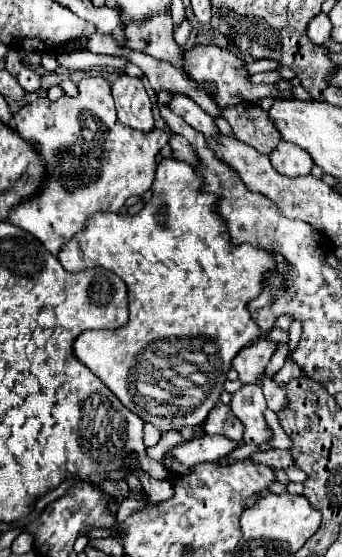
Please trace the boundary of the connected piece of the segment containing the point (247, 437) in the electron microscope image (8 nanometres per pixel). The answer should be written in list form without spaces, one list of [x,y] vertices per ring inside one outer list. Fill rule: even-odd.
[[[244,385],[240,391],[236,391],[232,395],[232,403],[230,403],[232,411],[238,411],[240,421],[244,423],[246,431],[244,431],[244,443],[256,443],[262,445],[266,441],[272,441],[274,433],[270,429],[270,439],[266,439],[266,419],[264,413],[266,411],[266,399],[260,391],[258,385]]]

